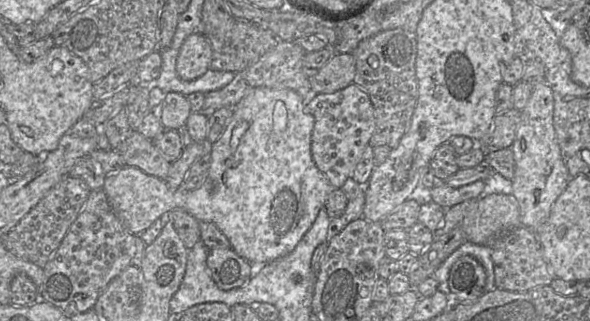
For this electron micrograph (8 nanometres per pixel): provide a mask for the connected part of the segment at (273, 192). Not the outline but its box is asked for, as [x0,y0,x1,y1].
[102,87,336,265]

